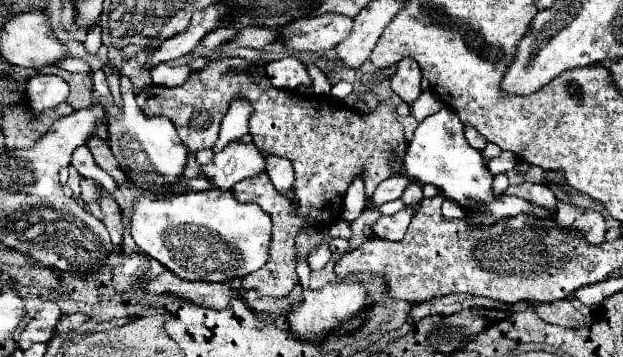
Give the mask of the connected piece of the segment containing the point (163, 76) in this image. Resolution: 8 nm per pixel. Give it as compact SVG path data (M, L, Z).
M161 64L151 72L151 78L157 86L181 86L189 78L189 72L191 72L189 66L169 68L167 64Z

